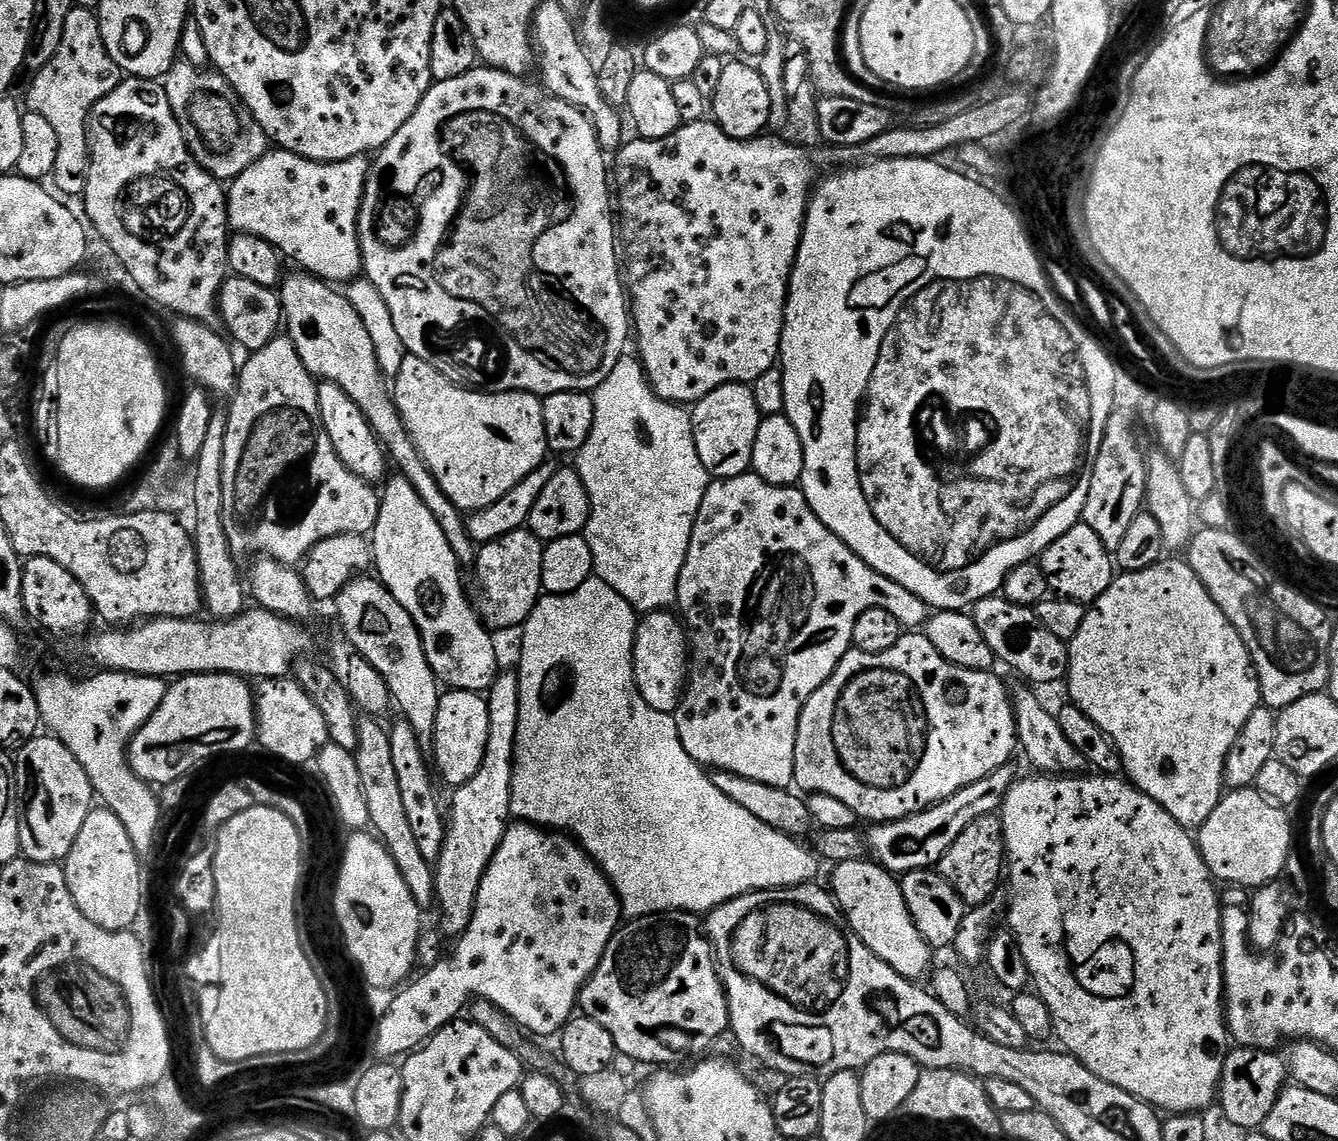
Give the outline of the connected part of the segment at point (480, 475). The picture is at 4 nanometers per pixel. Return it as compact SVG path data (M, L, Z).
M408 354L400 362L399 368L394 373L394 379L396 379L396 384L394 380L394 399L396 408L404 420L404 427L408 429L412 441L416 443L416 449L422 454L426 466L434 474L438 486L442 486L446 498L450 498L450 502L454 502L454 506L458 506L461 512L471 514L490 506L494 502L498 502L502 498L502 494L514 490L514 486L518 486L518 482L522 482L522 478L529 476L539 464L545 463L549 450L546 442L546 426L544 425L544 402L541 397L534 395L532 392L494 392L491 390L460 388L447 375L443 376L439 372L440 370L437 365L422 362L422 358Z

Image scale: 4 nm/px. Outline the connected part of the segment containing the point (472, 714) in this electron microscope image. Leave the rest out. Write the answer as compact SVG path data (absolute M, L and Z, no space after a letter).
M445 691L438 702L438 718L432 743L434 768L439 779L452 784L453 789L470 782L470 778L478 774L482 758L486 758L486 738L490 738L490 710L487 699L478 692Z

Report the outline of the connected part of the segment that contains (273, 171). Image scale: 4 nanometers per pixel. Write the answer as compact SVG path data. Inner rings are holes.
M285 148L270 150L231 181L227 189L229 229L236 234L245 232L270 242L277 252L287 259L289 256L303 271L319 276L333 286L347 285L361 275L364 266L360 249L360 207L369 167L368 156L323 164L302 158Z

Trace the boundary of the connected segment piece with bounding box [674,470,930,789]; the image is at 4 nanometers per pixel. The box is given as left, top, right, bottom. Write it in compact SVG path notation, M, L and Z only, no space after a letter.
M749 470L738 478L712 480L706 494L702 498L702 506L698 506L698 518L694 522L694 530L690 538L690 550L686 554L686 562L682 566L682 574L678 578L676 604L679 615L686 625L690 641L690 671L687 685L680 697L680 705L674 713L678 726L678 738L682 738L682 746L686 746L686 754L694 758L701 766L717 772L738 774L742 778L750 778L754 782L766 782L766 786L791 789L794 784L794 750L798 738L798 722L802 710L810 697L819 690L834 674L838 662L852 648L854 622L866 614L866 610L881 608L890 610L894 618L898 618L901 626L908 630L920 630L927 625L930 615L928 603L918 594L910 594L906 586L898 586L890 578L878 574L862 558L854 554L836 537L826 525L814 514L808 505L803 491L799 487L783 488L767 484L761 476Z

